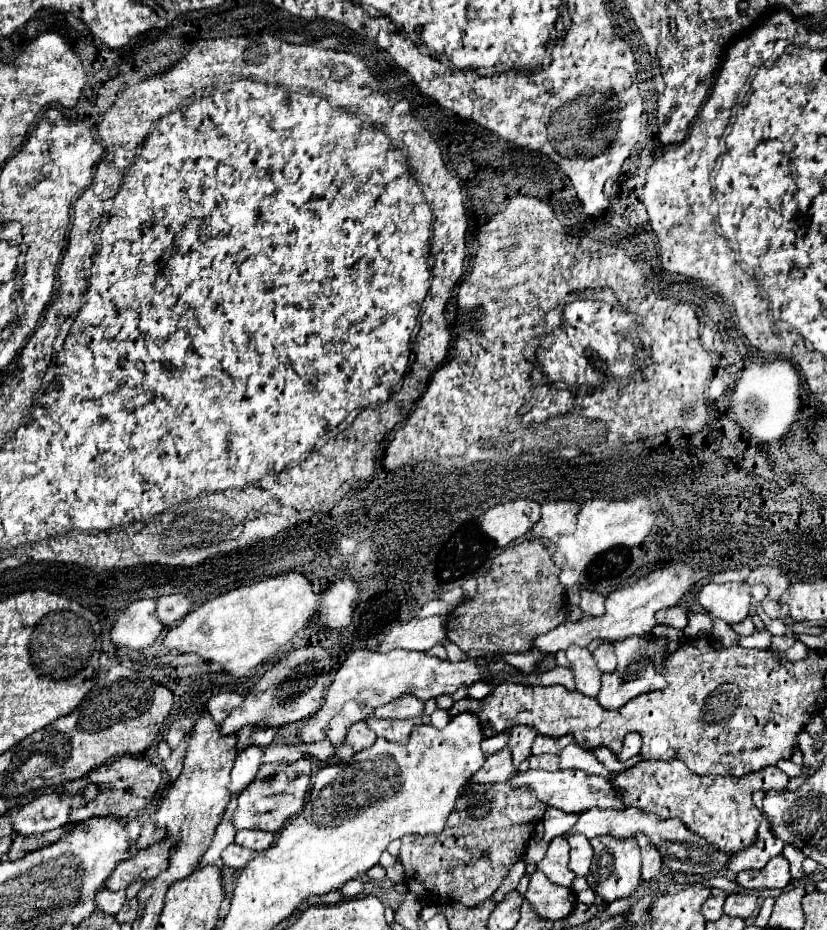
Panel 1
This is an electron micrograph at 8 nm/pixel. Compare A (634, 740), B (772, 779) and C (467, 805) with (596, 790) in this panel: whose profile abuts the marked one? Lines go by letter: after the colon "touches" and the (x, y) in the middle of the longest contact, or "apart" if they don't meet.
A: apart
B: touches (617, 793)
C: touches (527, 790)

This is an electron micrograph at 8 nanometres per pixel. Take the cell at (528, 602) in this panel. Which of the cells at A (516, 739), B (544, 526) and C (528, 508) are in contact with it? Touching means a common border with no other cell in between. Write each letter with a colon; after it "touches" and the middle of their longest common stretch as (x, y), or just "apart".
A: apart
B: touches (538, 539)
C: touches (512, 542)

